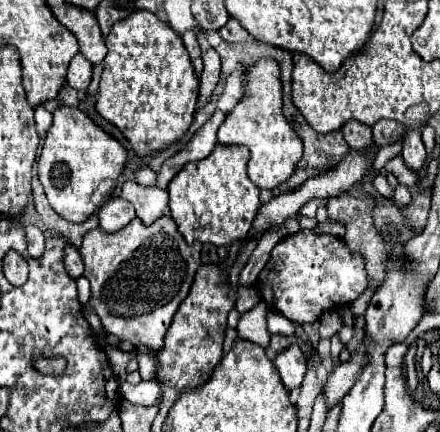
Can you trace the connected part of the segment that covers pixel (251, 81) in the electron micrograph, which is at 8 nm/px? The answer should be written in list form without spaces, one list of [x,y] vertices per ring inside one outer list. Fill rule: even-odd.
[[[260,58],[244,70],[244,96],[226,116],[217,132],[221,144],[244,144],[250,148],[248,176],[258,188],[276,188],[286,182],[302,158],[302,140],[282,114],[280,66],[274,58]]]

